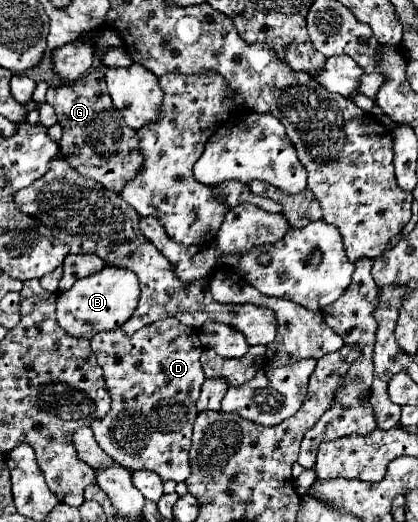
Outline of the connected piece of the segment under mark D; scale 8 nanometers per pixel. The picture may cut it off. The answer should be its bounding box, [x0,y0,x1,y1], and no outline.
[91,317,205,483]

